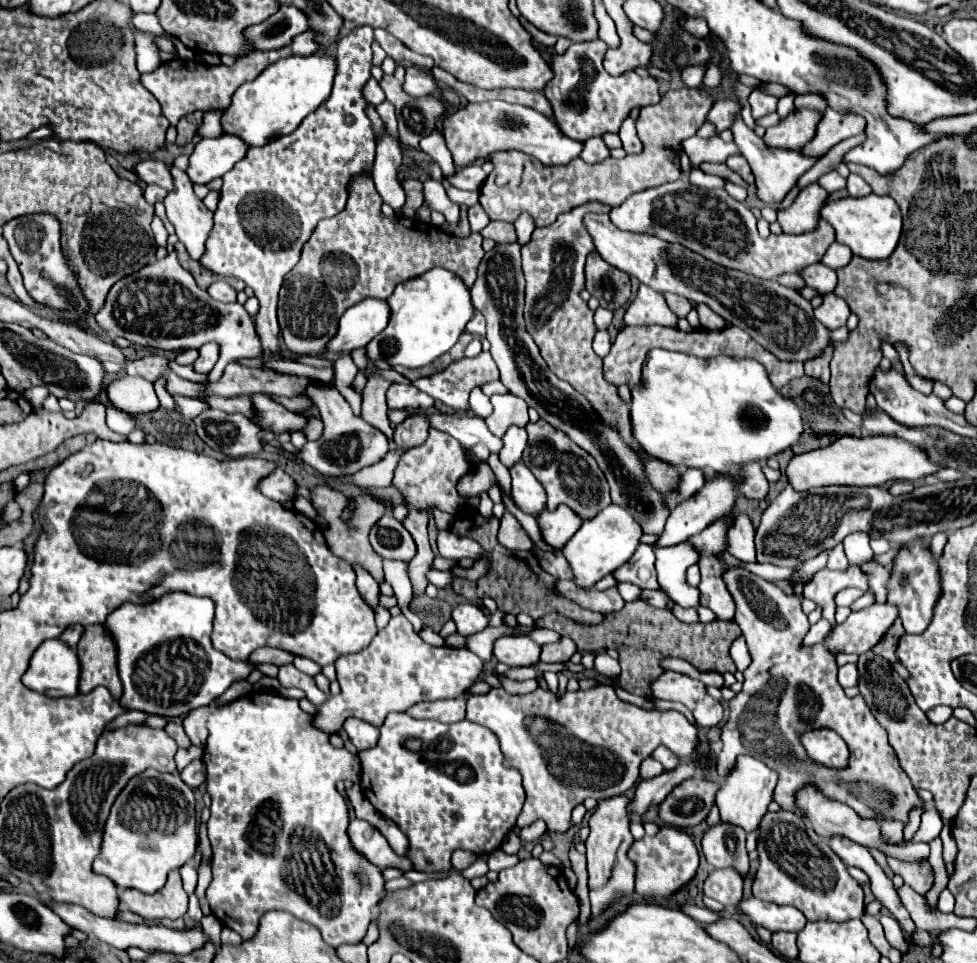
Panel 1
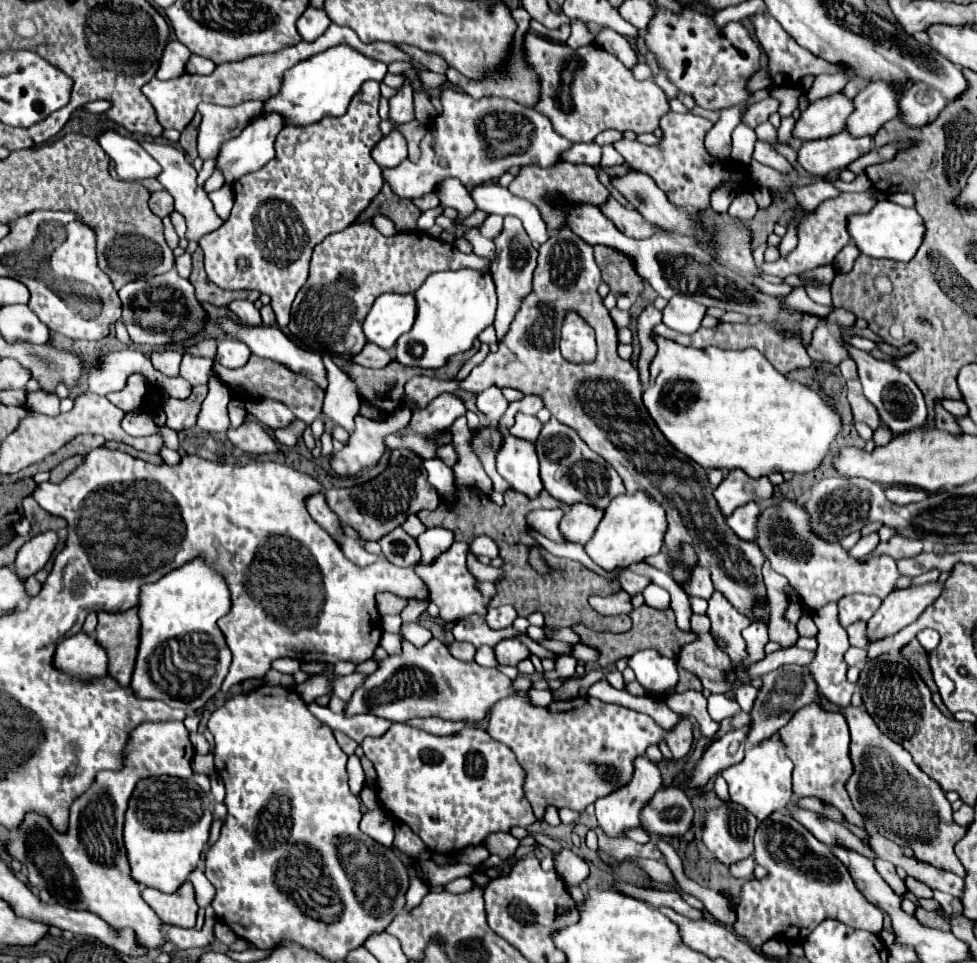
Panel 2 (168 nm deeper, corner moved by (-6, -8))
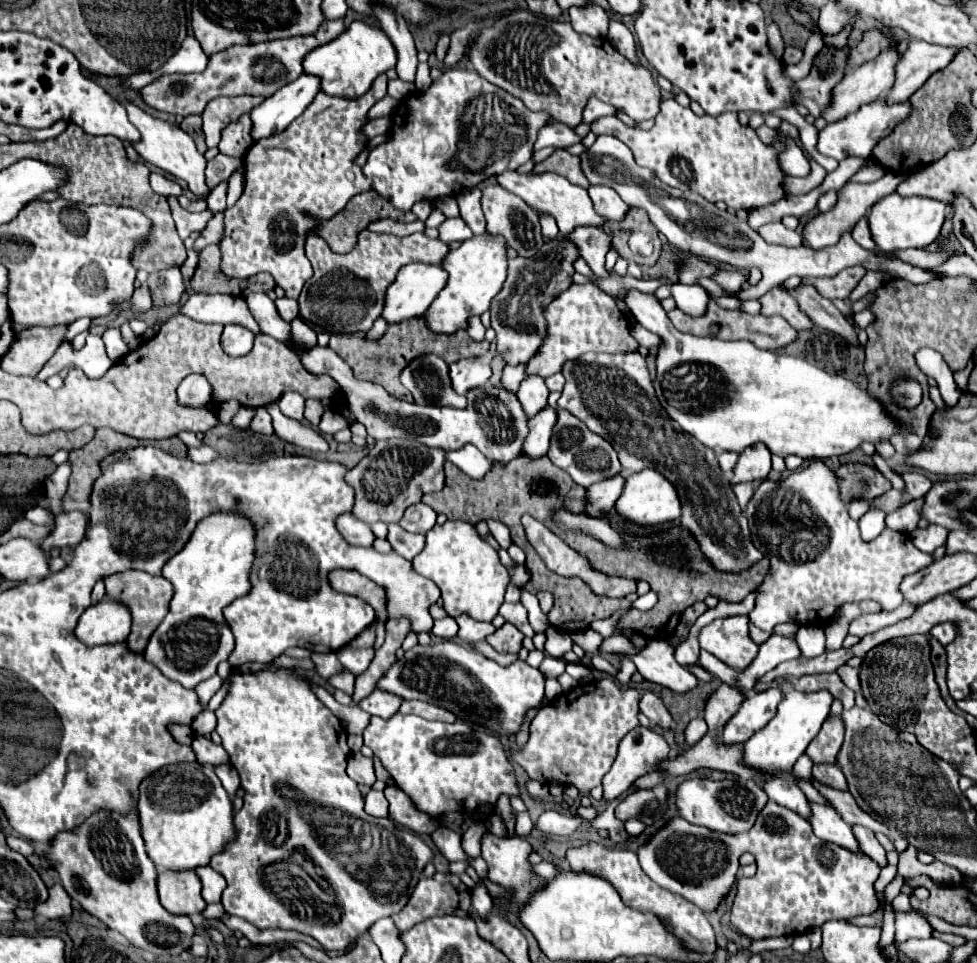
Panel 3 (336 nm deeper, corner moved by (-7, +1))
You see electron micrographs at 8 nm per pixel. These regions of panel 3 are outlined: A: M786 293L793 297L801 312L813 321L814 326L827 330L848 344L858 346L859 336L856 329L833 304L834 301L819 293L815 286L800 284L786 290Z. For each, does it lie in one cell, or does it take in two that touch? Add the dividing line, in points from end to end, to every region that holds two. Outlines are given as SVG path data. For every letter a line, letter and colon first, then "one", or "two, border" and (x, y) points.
A: one

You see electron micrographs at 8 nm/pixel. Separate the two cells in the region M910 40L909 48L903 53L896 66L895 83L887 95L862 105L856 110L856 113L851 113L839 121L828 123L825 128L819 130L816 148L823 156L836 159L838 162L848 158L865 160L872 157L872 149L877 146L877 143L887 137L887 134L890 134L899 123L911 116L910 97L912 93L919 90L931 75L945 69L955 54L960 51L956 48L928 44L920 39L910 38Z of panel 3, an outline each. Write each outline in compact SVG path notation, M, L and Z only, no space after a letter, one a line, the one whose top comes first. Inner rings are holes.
M910 38L909 48L896 66L895 83L886 98L889 104L910 100L912 93L919 90L925 81L939 70L945 69L960 49L928 44Z
M879 98L862 105L856 113L851 113L839 121L828 123L825 128L819 130L816 148L823 156L836 159L838 162L848 158L868 159L872 157L872 149L877 146L877 143L887 137L887 134L890 134L899 123L907 120L911 113L910 100L889 104L886 98Z

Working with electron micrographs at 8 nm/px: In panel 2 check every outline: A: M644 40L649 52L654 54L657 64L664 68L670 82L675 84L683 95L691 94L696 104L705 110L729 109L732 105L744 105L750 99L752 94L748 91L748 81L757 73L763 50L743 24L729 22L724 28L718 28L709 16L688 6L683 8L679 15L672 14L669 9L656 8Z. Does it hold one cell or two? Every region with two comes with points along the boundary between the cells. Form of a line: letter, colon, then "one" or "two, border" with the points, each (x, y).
A: one

